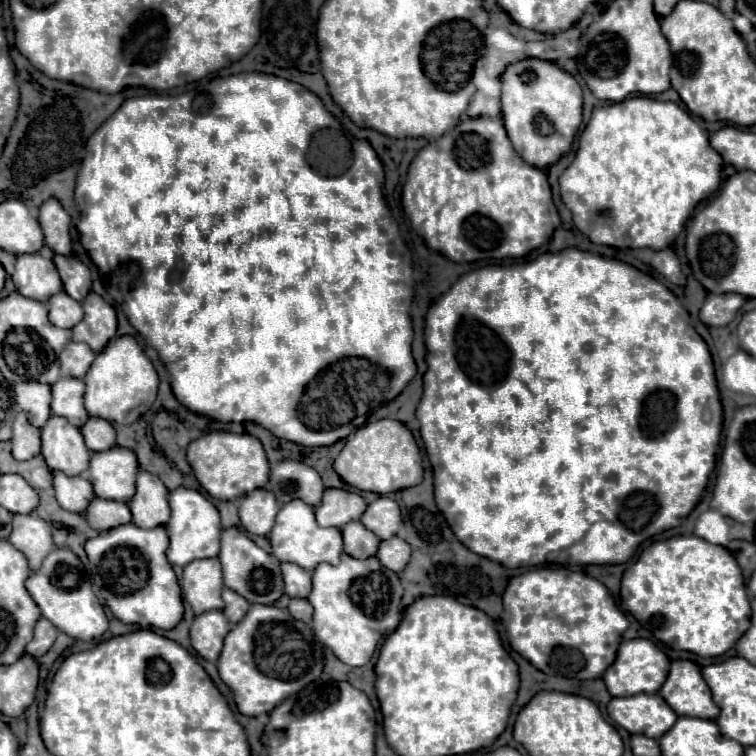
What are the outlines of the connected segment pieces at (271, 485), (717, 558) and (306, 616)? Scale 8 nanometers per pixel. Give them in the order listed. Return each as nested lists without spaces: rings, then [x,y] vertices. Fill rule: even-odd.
[[[294,460],[278,462],[278,466],[270,470],[270,480],[266,488],[274,492],[280,504],[292,500],[304,500],[310,506],[318,506],[324,492],[318,472]]]
[[[674,536],[652,542],[648,548],[644,548],[636,564],[624,570],[620,598],[622,608],[630,612],[646,630],[650,630],[656,640],[668,644],[674,650],[688,650],[702,658],[724,654],[750,628],[752,608],[738,562],[724,546],[710,544],[698,536]]]
[[[292,598],[290,604],[288,604],[288,612],[292,618],[298,618],[300,622],[306,622],[310,626],[312,622],[312,606],[308,600],[302,600],[302,598]]]

